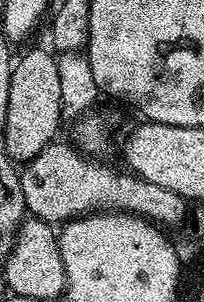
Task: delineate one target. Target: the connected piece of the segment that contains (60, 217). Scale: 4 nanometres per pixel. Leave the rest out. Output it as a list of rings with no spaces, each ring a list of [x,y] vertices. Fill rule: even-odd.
[[[49,144],[40,150],[40,154],[36,154],[36,158],[21,165],[22,193],[26,211],[33,219],[61,226],[77,216],[88,216],[95,212],[128,212],[147,217],[160,226],[185,222],[188,202],[180,194],[164,190],[164,186],[156,186],[129,171],[117,172],[116,169],[101,164],[98,161],[101,159],[91,158],[77,147],[67,144]]]

